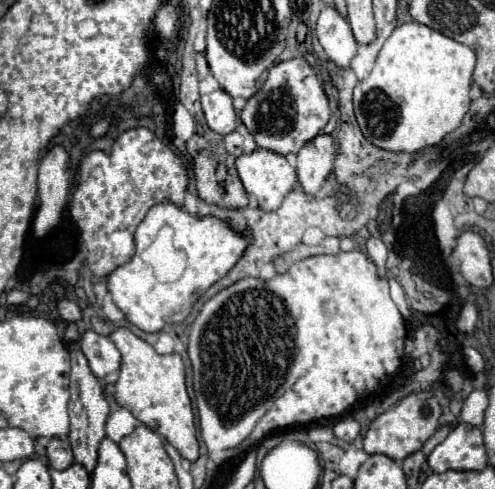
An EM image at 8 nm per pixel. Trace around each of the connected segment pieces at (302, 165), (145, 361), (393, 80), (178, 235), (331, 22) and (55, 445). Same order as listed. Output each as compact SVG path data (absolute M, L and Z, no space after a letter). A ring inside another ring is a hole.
M318 134L300 148L296 160L296 172L304 192L314 196L322 188L322 184L332 172L334 156L336 156L336 144L330 134Z
M128 328L110 332L110 340L122 352L120 376L114 384L114 398L122 408L128 408L142 424L164 436L186 460L198 458L198 440L192 414L192 402L184 382L184 362L178 354L158 354L148 342L132 334Z
M406 22L402 26L396 26L390 38L384 42L380 54L378 52L370 76L358 82L354 88L354 112L364 136L372 144L394 152L416 152L438 144L448 132L460 126L464 114L468 112L468 90L472 84L474 64L474 50L436 30L430 30L424 24Z
M168 202L152 206L146 218L136 228L134 258L108 276L108 290L112 292L116 306L134 326L144 332L160 332L164 324L182 322L188 316L184 310L194 304L196 298L206 292L214 282L226 276L242 258L244 250L252 244L250 230L238 232L226 220L214 216L208 216L212 218L212 224L176 226L180 224L178 218L190 220L190 216L192 214L176 204L172 204L170 208ZM180 292L192 294L180 296Z
M324 8L320 12L316 22L316 36L320 46L336 66L350 66L350 60L354 58L358 44L354 40L350 24L334 8Z
M52 438L48 442L46 456L48 456L50 466L56 470L64 470L74 462L74 454L72 454L70 444L66 440L60 440L60 438Z

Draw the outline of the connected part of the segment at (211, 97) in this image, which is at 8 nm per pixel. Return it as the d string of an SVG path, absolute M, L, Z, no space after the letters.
M216 90L202 96L202 108L208 126L218 134L230 134L236 128L236 112L232 108L232 98L224 90Z

